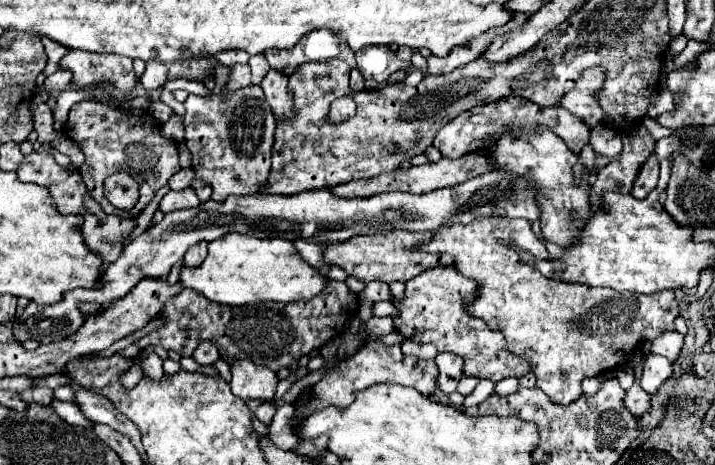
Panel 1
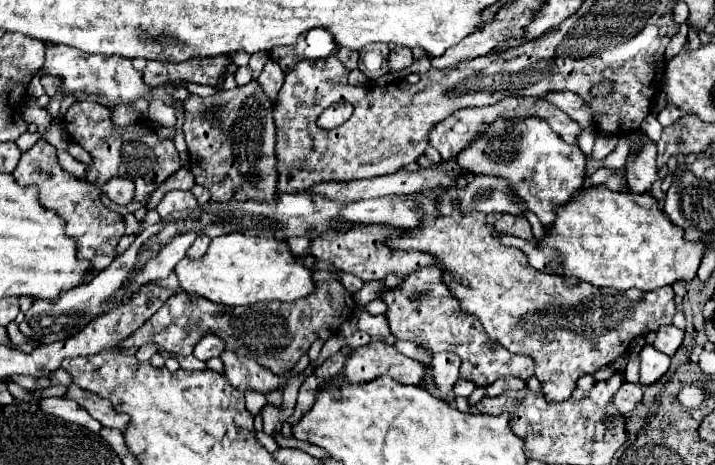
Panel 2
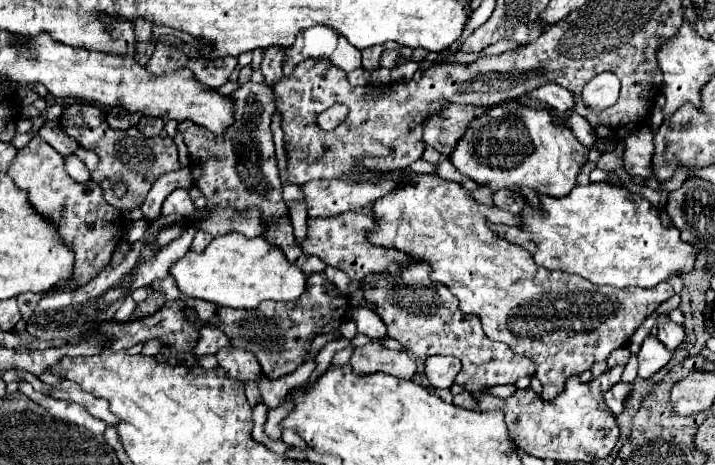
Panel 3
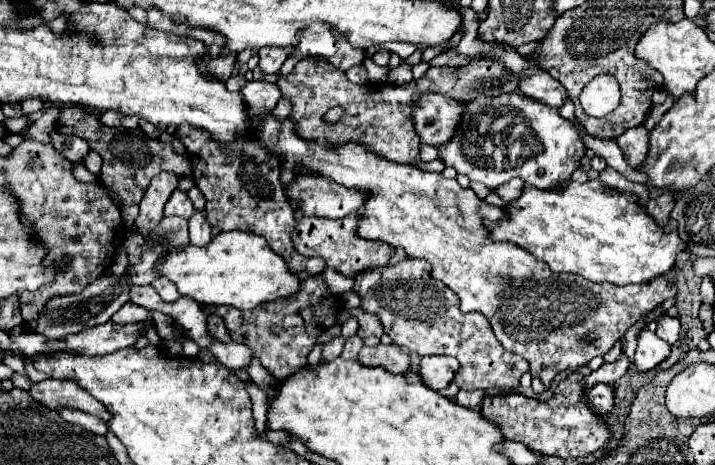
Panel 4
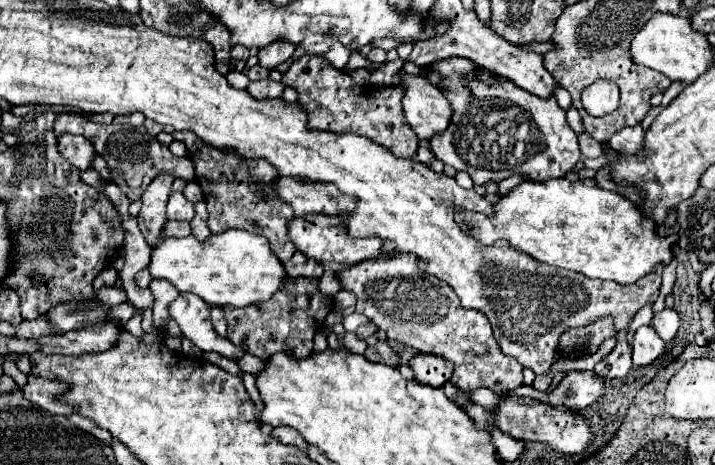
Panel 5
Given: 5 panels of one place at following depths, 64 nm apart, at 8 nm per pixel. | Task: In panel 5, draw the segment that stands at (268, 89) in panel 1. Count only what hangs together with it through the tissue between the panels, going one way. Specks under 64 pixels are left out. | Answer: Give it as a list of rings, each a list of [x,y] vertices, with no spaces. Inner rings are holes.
[[[270,44],[268,48],[260,48],[258,50],[258,58],[260,58],[260,66],[274,70],[278,64],[282,64],[284,60],[288,60],[292,56],[296,48],[292,44]]]

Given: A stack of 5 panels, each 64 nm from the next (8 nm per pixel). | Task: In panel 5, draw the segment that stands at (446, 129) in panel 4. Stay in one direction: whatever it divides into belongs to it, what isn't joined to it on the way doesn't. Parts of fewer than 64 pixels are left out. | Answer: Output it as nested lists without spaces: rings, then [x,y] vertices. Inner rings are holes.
[[[404,74],[406,92],[402,98],[404,114],[420,140],[430,142],[434,134],[442,134],[452,118],[452,106],[446,96],[428,84],[426,76]]]

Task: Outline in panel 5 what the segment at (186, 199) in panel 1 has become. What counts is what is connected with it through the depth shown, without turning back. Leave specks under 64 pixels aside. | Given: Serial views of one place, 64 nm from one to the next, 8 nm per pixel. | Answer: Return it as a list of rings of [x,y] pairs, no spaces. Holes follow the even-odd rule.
[[[172,192],[166,208],[166,216],[170,220],[192,220],[194,216],[194,204],[184,198],[182,192]]]

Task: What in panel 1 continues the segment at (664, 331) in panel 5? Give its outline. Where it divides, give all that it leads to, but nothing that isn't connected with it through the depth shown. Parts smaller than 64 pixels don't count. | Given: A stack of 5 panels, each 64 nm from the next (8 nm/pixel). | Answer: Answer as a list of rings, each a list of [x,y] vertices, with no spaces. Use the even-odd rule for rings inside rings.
[[[662,332],[650,346],[652,354],[664,356],[670,360],[670,364],[674,364],[682,352],[682,344],[684,344],[684,336],[678,332]]]

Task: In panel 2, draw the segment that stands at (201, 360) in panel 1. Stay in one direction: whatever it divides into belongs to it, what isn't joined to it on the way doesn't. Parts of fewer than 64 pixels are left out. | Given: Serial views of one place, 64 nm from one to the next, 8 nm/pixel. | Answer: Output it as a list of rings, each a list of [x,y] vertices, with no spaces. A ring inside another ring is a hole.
[[[204,336],[204,340],[200,340],[200,344],[196,344],[194,348],[194,356],[202,362],[208,362],[210,358],[216,358],[224,352],[224,342],[218,336]]]

